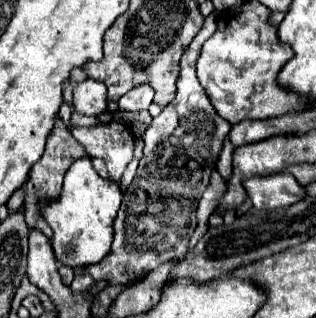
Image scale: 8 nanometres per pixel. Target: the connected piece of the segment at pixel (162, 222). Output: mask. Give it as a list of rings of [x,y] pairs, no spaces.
[[[216,16],[204,18],[200,32],[194,36],[180,60],[180,76],[176,82],[176,98],[168,104],[144,132],[144,158],[140,160],[136,178],[124,192],[122,206],[114,220],[112,252],[98,264],[74,268],[74,274],[90,274],[96,282],[130,288],[148,272],[166,262],[180,262],[186,256],[188,240],[196,228],[196,208],[208,186],[214,152],[220,156],[226,134],[232,124],[224,120],[210,104],[204,88],[196,78],[196,60],[202,44],[216,32]]]

